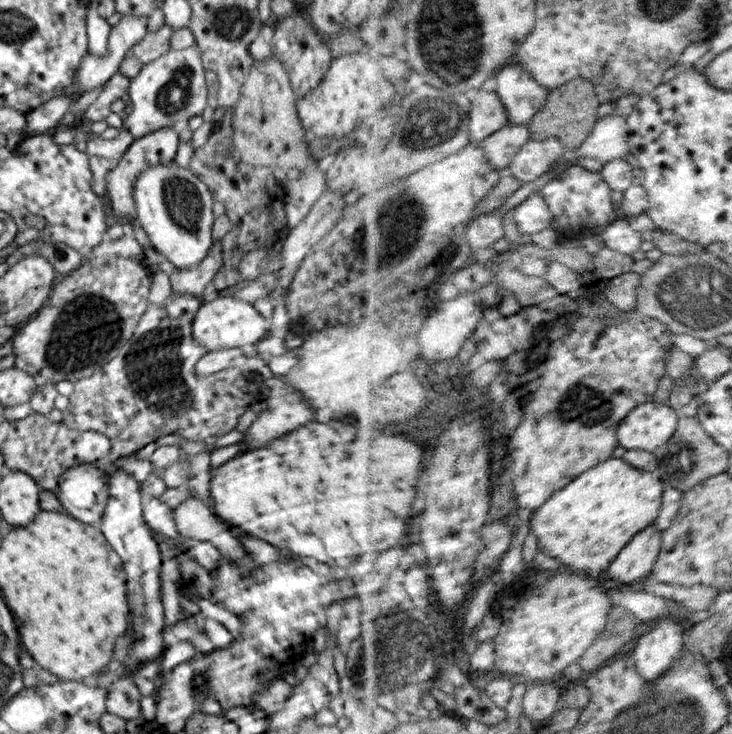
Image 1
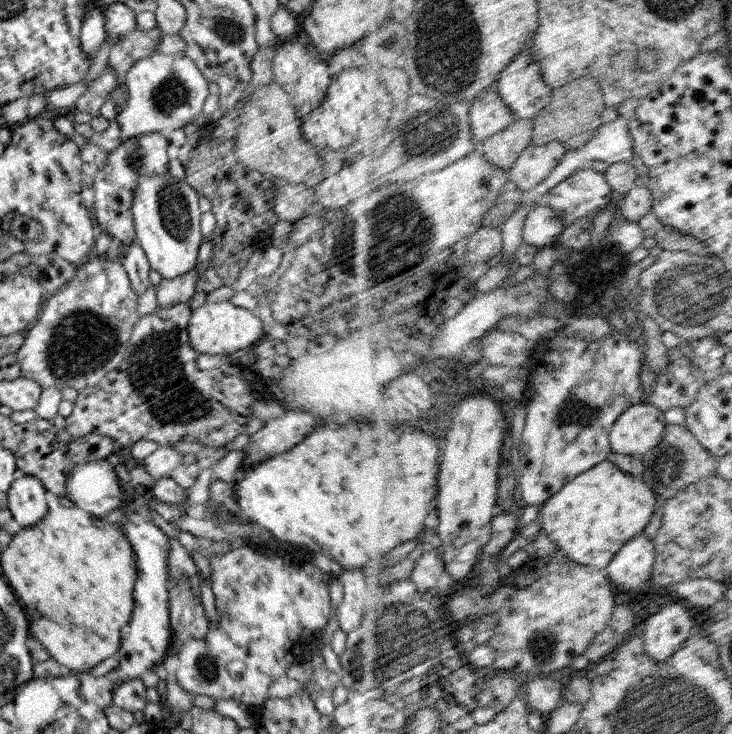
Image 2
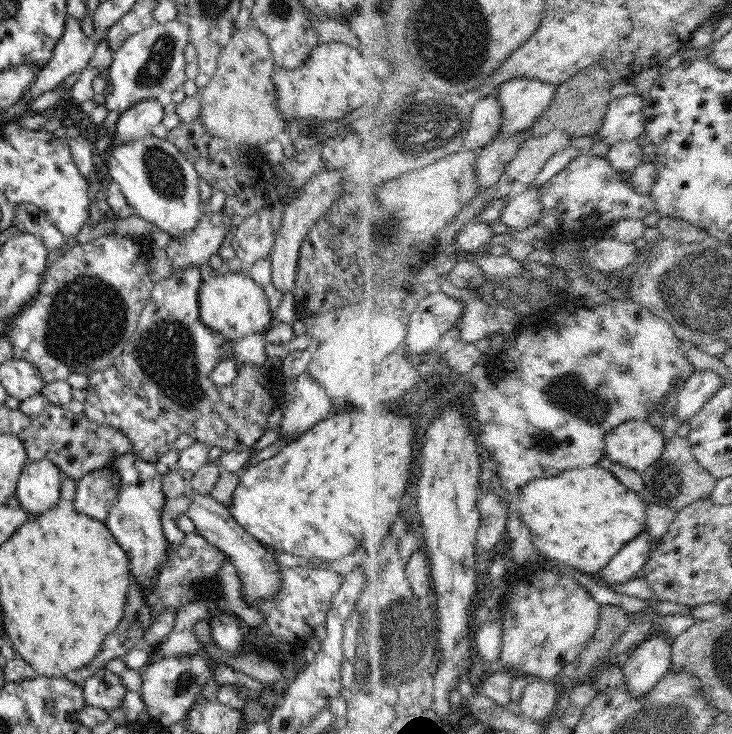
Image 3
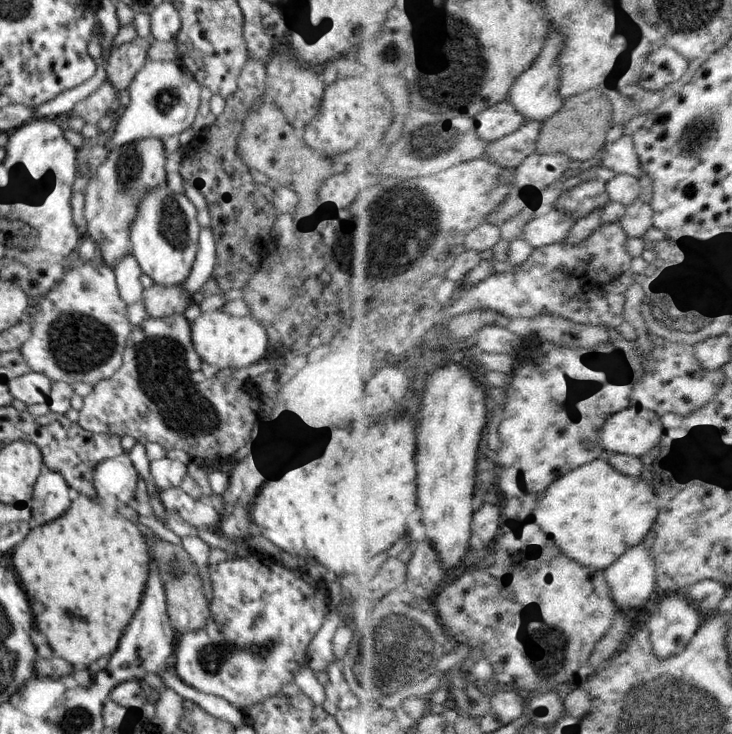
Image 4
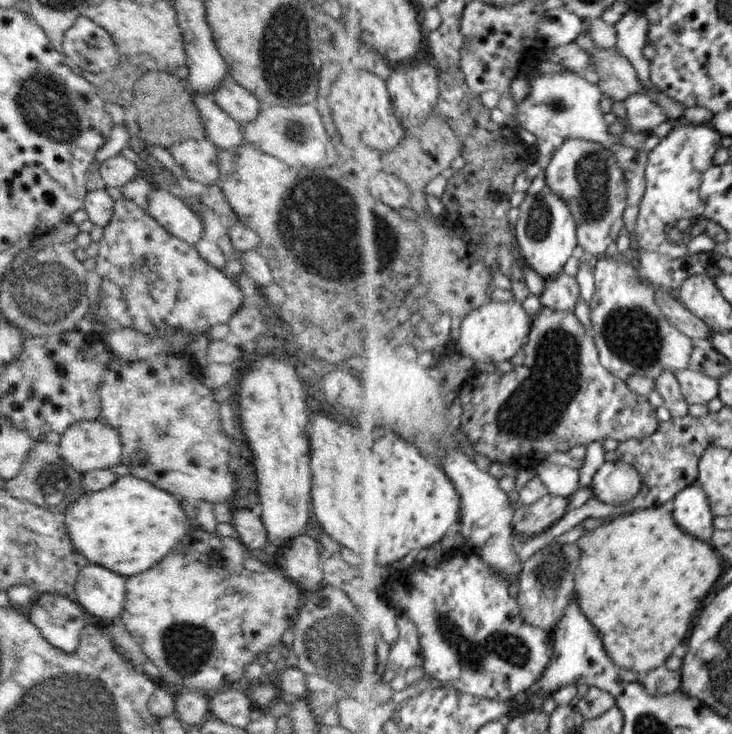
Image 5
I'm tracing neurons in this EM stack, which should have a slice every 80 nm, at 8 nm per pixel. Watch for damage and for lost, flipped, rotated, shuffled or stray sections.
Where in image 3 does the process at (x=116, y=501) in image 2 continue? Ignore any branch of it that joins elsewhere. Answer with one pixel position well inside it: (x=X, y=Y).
(x=97, y=492)

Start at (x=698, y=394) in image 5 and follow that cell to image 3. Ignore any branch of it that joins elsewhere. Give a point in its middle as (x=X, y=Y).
(x=25, y=381)

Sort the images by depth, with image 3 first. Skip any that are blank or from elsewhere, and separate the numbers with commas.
3, 1, 2, 4, 5

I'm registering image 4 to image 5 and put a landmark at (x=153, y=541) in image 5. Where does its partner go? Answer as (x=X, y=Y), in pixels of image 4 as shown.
(x=578, y=531)

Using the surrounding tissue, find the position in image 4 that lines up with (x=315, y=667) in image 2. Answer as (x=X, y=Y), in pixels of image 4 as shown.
(x=313, y=672)

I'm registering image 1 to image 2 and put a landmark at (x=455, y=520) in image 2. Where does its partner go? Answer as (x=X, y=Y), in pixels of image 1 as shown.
(x=445, y=529)

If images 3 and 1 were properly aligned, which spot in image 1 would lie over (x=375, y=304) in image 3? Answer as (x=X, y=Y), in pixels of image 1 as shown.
(x=378, y=315)

